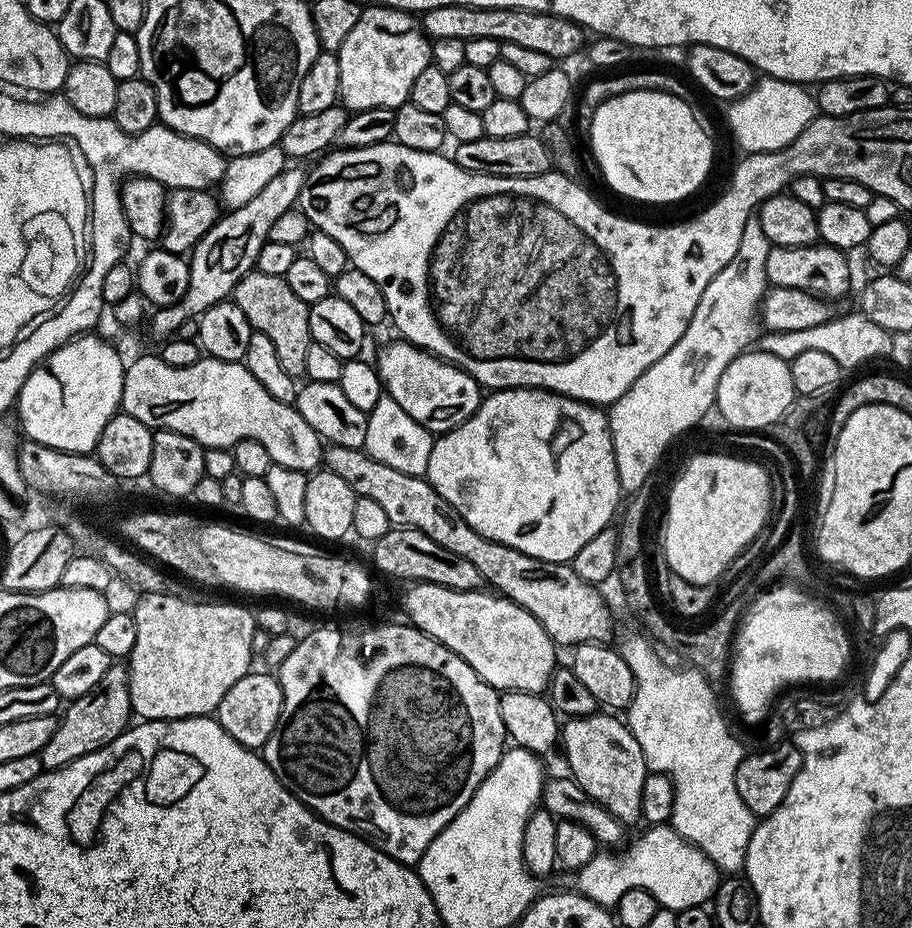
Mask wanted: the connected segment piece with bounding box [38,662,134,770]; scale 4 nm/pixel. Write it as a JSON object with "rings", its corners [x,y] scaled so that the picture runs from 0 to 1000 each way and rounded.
{"rings":[[[132,713],[120,714],[116,726],[112,726],[107,739],[103,739],[103,744],[90,748],[84,754],[78,755],[60,777],[55,800],[50,800],[42,813],[45,829],[71,828],[77,821],[116,805],[121,800],[125,800],[125,795],[135,791],[146,772],[140,747],[140,721]]]}

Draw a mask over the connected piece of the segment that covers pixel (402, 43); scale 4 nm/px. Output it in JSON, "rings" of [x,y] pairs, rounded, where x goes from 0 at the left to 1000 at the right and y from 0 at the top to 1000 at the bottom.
{"rings":[[[412,2],[409,9],[400,8],[396,12],[393,24],[388,28],[388,32],[384,32],[384,38],[379,40],[379,45],[375,45],[371,57],[371,88],[373,89],[372,111],[380,116],[383,122],[396,121],[397,119],[406,119],[407,116],[438,116],[440,112],[448,111],[447,102],[450,101],[450,93],[454,93],[454,87],[458,84],[458,79],[467,75],[467,71],[474,67],[474,48],[470,40],[465,38],[465,31],[462,23],[457,20],[453,14],[443,12],[442,9],[425,9],[419,2]]]}

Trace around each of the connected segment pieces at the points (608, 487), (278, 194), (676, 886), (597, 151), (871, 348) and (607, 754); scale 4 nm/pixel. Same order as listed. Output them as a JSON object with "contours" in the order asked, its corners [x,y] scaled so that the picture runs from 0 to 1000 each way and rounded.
{"contours":[[[[550,418],[536,421],[527,430],[524,442],[520,442],[520,446],[511,450],[511,455],[507,455],[498,463],[479,469],[475,473],[467,516],[476,524],[476,528],[480,528],[480,532],[485,532],[485,537],[489,537],[489,541],[493,541],[493,545],[502,550],[502,554],[507,554],[511,563],[515,563],[515,567],[520,567],[520,571],[524,571],[524,575],[542,584],[550,584],[564,593],[572,593],[572,597],[581,597],[581,601],[613,608],[624,607],[635,593],[643,588],[643,584],[651,580],[661,569],[668,568],[672,564],[671,555],[677,555],[682,543],[678,502],[673,498],[673,481],[666,443],[652,435],[644,435],[611,422],[601,422],[598,418]]],[[[314,180],[303,192],[297,192],[296,196],[293,196],[292,200],[279,213],[275,213],[270,221],[247,227],[238,237],[236,244],[215,262],[215,266],[211,268],[206,280],[208,308],[204,308],[204,317],[200,317],[200,321],[191,330],[172,332],[166,337],[168,341],[167,346],[162,349],[162,358],[171,365],[171,369],[190,365],[195,356],[195,350],[204,347],[204,343],[218,343],[226,334],[230,334],[230,330],[242,328],[245,323],[251,322],[257,308],[261,308],[261,304],[265,304],[265,300],[271,293],[280,290],[283,274],[287,269],[287,265],[295,260],[296,244],[300,244],[300,239],[307,232],[314,231],[319,224],[326,223],[336,189],[334,182],[329,181],[332,180]]],[[[731,887],[712,891],[698,909],[693,909],[681,922],[655,920],[637,935],[630,956],[637,966],[670,980],[686,963],[686,959],[706,957],[717,963],[725,980],[747,983],[752,976],[775,975],[792,949],[792,941],[765,912],[748,904]]],[[[688,99],[662,108],[649,122],[649,164],[663,196],[678,210],[706,220],[737,220],[771,200],[781,181],[781,151],[757,113],[754,108],[729,99]]],[[[936,334],[927,341],[913,339],[911,345],[901,347],[901,351],[888,351],[884,356],[839,357],[832,363],[831,375],[840,381],[849,381],[849,386],[865,390],[875,386],[875,381],[880,381],[883,377],[897,377],[900,381],[910,381],[910,386],[919,390],[922,399],[930,399],[950,391],[951,388],[961,388],[964,384],[973,385],[977,377],[978,361],[979,359],[947,341],[943,334]]],[[[655,769],[651,772],[637,772],[627,774],[617,781],[616,784],[616,806],[618,802],[618,815],[623,818],[622,831],[630,841],[634,848],[646,858],[654,862],[673,881],[680,884],[685,890],[692,890],[696,884],[703,883],[704,875],[704,851],[705,844],[712,834],[711,823],[706,820],[703,804],[689,786],[688,779],[683,775],[674,776],[674,770]]]]}

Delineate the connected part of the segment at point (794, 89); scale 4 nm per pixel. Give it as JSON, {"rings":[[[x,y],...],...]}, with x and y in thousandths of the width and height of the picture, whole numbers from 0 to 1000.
{"rings":[[[833,84],[814,106],[804,108],[797,113],[798,138],[803,141],[804,149],[816,158],[817,165],[857,162],[866,153],[871,153],[871,149],[875,149],[875,144],[879,144],[879,140],[884,140],[884,136],[897,123],[897,113],[894,102],[889,98],[886,100],[882,95],[885,94],[872,86]]]}

